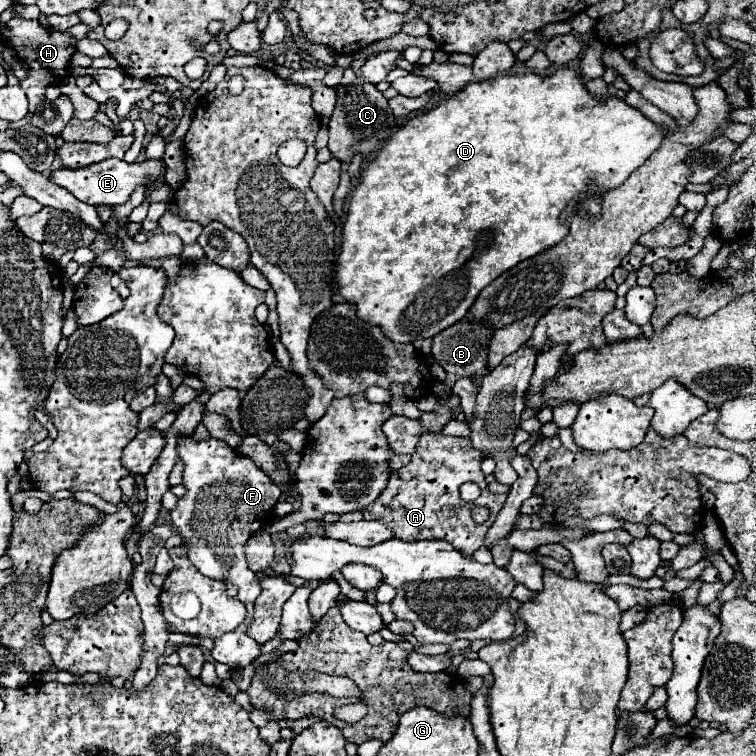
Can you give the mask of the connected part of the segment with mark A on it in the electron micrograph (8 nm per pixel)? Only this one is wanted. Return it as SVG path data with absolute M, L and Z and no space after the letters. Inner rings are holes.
M425 434L421 436L419 444L417 444L417 452L411 456L411 462L407 466L403 466L401 470L391 472L389 476L389 486L381 492L381 496L369 504L363 510L365 520L379 520L385 526L389 526L397 538L405 540L405 542L417 542L417 540L445 540L449 544L453 544L459 552L471 556L475 550L479 550L483 546L485 534L487 530L493 526L499 510L503 508L507 500L507 494L491 494L487 490L487 482L483 478L481 472L481 452L473 450L473 444L469 442L469 438L455 438L455 436L441 436L441 434ZM465 482L475 482L481 488L481 496L473 502L465 502L459 496L459 486ZM475 506L485 506L491 510L491 516L485 524L477 526L471 518L471 512Z

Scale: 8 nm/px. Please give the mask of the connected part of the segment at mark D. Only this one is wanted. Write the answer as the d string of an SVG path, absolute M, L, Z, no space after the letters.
M559 68L557 74L547 78L541 78L537 74L525 74L525 76L501 74L485 82L467 84L461 92L451 96L447 102L407 120L407 124L383 144L375 160L361 172L359 184L353 190L349 200L347 220L343 224L343 234L341 234L341 254L337 258L337 274L335 274L339 294L345 298L345 302L357 306L357 316L361 320L371 322L371 326L379 326L391 342L407 344L419 338L431 338L441 330L449 328L451 324L459 322L473 306L477 294L485 286L489 286L489 282L493 282L505 270L517 266L519 262L535 256L541 250L551 248L553 244L561 242L567 236L569 227L559 222L559 214L567 206L567 202L575 196L575 192L585 190L589 178L593 178L597 186L605 186L605 188L619 186L621 182L625 182L625 178L629 178L633 170L637 170L659 148L663 136L665 136L663 128L655 126L637 108L627 106L623 100L619 98L595 100L585 90L581 76L573 68Z

